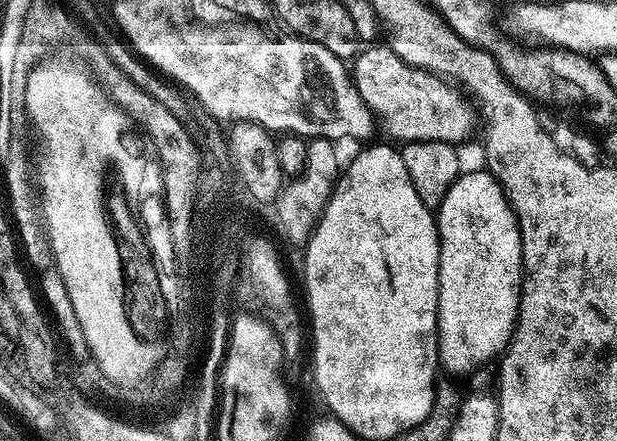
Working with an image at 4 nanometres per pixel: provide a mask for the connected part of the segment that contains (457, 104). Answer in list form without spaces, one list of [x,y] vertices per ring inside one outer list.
[[[368,45],[356,55],[350,67],[352,84],[358,89],[373,120],[397,144],[414,141],[442,141],[453,145],[472,131],[474,113],[449,82],[417,67],[406,65],[387,45]]]

